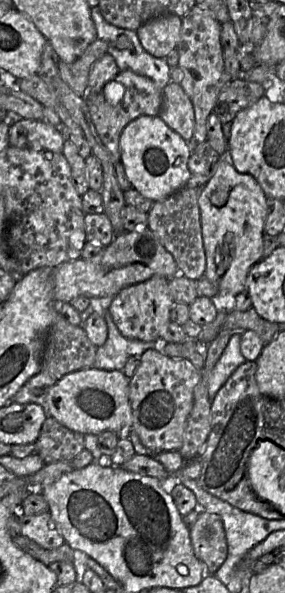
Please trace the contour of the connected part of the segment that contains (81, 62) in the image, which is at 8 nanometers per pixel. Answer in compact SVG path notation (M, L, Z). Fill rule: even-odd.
M96 39L73 63L65 63L58 59L62 80L79 96L86 97L91 67L101 56L107 53L108 48L107 42Z

